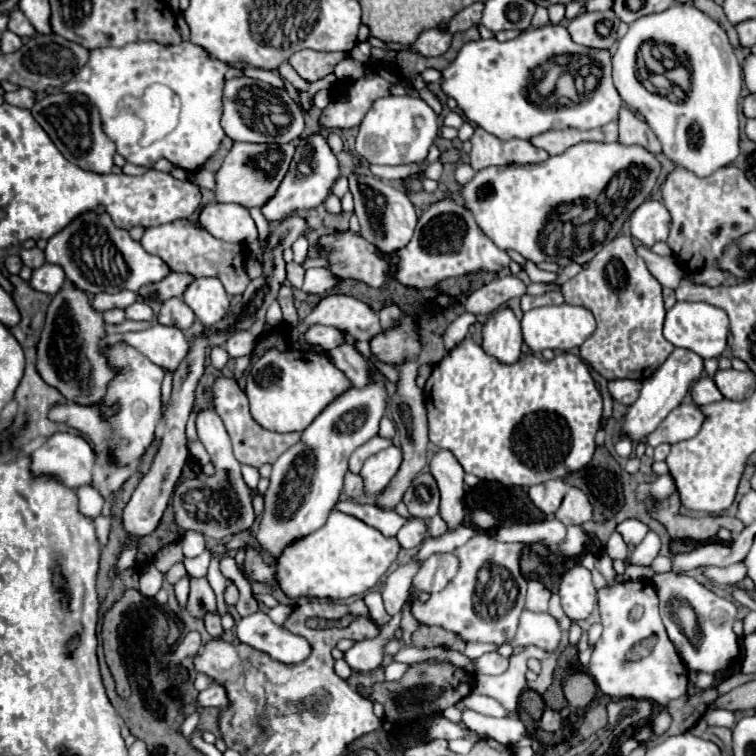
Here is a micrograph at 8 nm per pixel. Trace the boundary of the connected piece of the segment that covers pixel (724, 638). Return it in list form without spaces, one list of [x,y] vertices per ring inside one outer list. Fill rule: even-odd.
[[[676,572],[654,574],[652,584],[656,586],[656,592],[658,592],[658,598],[660,598],[660,610],[662,610],[662,620],[664,620],[666,632],[668,632],[670,640],[674,642],[680,658],[686,662],[686,668],[688,670],[698,670],[698,672],[710,672],[710,674],[726,672],[728,666],[730,666],[730,662],[740,654],[736,634],[724,634],[724,632],[732,632],[732,624],[734,624],[736,614],[738,614],[736,604],[730,602],[730,600],[726,600],[726,598],[716,596],[712,590],[708,590],[706,586],[702,586],[696,578],[688,576],[686,572],[678,572],[678,574]],[[674,598],[686,600],[694,608],[694,612],[696,612],[698,628],[700,628],[700,638],[698,638],[696,644],[692,644],[686,638],[686,634],[682,632],[682,628],[672,620],[672,614],[670,614],[668,604]]]

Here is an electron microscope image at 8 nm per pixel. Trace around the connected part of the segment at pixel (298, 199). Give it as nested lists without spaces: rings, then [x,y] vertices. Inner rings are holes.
[[[324,134],[308,136],[298,142],[294,160],[292,160],[282,184],[278,186],[276,194],[264,202],[264,206],[260,210],[268,222],[280,222],[286,216],[292,216],[294,212],[312,210],[324,202],[324,198],[330,194],[330,188],[336,178],[338,178],[338,160],[326,142],[326,136]]]

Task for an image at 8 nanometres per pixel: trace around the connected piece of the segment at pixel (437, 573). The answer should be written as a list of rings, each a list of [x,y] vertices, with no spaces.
[[[452,552],[434,554],[422,564],[420,572],[414,578],[414,586],[420,592],[428,592],[428,594],[440,592],[456,576],[458,568],[460,568],[460,560],[456,554],[452,554]]]

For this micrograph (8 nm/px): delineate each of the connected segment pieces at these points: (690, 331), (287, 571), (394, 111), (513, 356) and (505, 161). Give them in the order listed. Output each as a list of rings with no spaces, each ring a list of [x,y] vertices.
[[[676,302],[664,320],[664,338],[676,348],[686,348],[696,352],[700,358],[718,358],[726,348],[728,338],[728,318],[722,308],[706,302]]]
[[[332,510],[322,528],[288,544],[282,550],[282,554],[274,560],[274,564],[264,562],[262,552],[258,548],[246,548],[242,574],[250,584],[252,582],[266,584],[276,580],[290,600],[298,598],[344,600],[356,594],[364,594],[368,588],[380,582],[380,578],[396,560],[398,548],[400,544],[396,538],[384,538],[378,530],[366,526],[362,520]]]
[[[384,96],[374,102],[374,106],[364,116],[358,136],[356,152],[370,164],[410,164],[426,158],[428,148],[438,136],[438,116],[422,100],[414,96]]]
[[[500,308],[488,318],[482,328],[482,348],[502,364],[514,364],[520,360],[520,320],[510,308]]]
[[[476,126],[472,136],[470,166],[482,170],[486,166],[508,166],[508,164],[538,164],[544,162],[548,154],[534,148],[528,140],[502,142],[488,134],[484,128]]]

